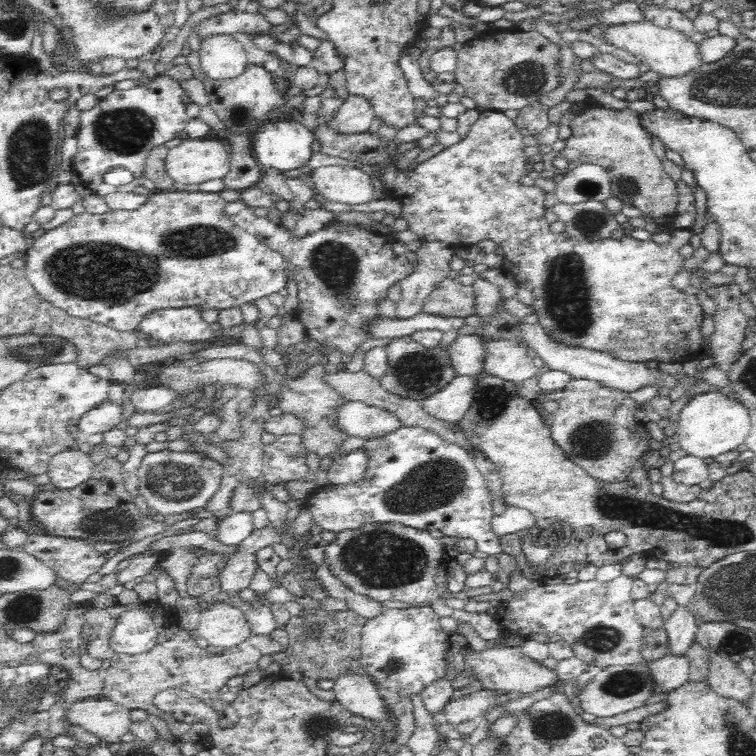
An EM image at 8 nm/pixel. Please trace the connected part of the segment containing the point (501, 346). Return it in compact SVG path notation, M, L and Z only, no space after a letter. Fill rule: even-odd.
M485 336L485 372L514 386L540 376L537 359L528 356L526 345L509 340L490 340Z

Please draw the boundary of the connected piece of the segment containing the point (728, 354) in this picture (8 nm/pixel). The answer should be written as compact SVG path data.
M734 281L730 282L730 284L722 284L721 286L705 285L704 288L708 296L716 303L716 310L713 315L715 329L711 338L708 340L708 344L713 353L713 361L716 366L727 370L730 362L734 362L743 353L741 344L747 335L745 328L748 326L749 318L740 309L742 290L738 289L739 286Z

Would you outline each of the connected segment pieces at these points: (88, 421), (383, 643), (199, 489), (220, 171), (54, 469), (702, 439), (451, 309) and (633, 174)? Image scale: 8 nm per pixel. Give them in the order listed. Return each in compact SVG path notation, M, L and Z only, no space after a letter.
M105 400L100 406L85 412L77 422L83 438L98 432L106 432L110 428L123 426L121 420L121 407L110 401Z
M431 607L384 608L379 616L365 620L361 630L360 661L379 687L412 700L446 676L446 670L450 668L450 647L450 637L441 628L439 617Z
M179 448L175 452L166 449L147 452L139 465L137 476L139 493L146 499L148 507L167 517L204 509L219 490L223 466L198 451L191 452Z
M183 139L178 146L169 148L165 158L166 174L172 179L172 182L180 184L189 184L190 188L195 189L202 182L218 180L228 174L230 165L228 165L228 148L220 139Z
M73 447L50 457L47 476L57 490L74 490L88 482L93 468L89 454Z
M718 391L702 393L689 400L680 411L680 420L676 428L678 444L688 455L698 458L716 458L720 454L736 450L750 432L748 411L740 402L729 399Z
M445 277L434 282L432 290L424 296L420 312L444 318L465 318L474 312L473 287L463 285L458 279Z
M590 104L570 122L572 135L560 151L552 151L543 156L545 170L553 170L554 158L566 158L568 167L554 169L565 175L580 164L598 164L609 171L610 196L618 198L623 205L634 206L648 220L663 229L670 224L678 204L678 189L662 167L662 161L652 149L652 132L644 127L640 114L631 109L615 111L598 104Z

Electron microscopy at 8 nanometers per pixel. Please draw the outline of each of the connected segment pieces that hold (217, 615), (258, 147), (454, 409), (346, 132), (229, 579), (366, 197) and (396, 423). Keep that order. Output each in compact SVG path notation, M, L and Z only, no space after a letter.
M224 603L210 605L209 609L201 611L196 632L210 646L225 651L245 643L252 635L243 612Z
M276 122L276 124L268 124L264 128L258 130L258 134L254 137L255 156L262 168L272 168L272 172L280 173L284 176L286 172L292 170L300 170L304 168L310 158L312 158L312 143L316 137L306 126L298 122Z
M455 376L440 392L424 399L422 406L434 418L458 425L476 398L478 383L476 376Z
M349 95L324 126L339 136L356 136L367 133L374 118L372 105L366 99Z
M271 527L264 528L264 530L254 530L250 538L246 538L239 545L236 554L229 558L219 576L218 589L224 592L226 596L234 598L238 592L248 588L250 578L254 574L256 553L262 548L279 543L281 543L281 538L274 535Z
M329 165L312 170L312 184L330 202L338 204L368 204L374 200L376 190L372 178L360 168Z
M348 401L339 412L340 428L362 440L388 436L404 427L403 422L389 410L363 402Z

